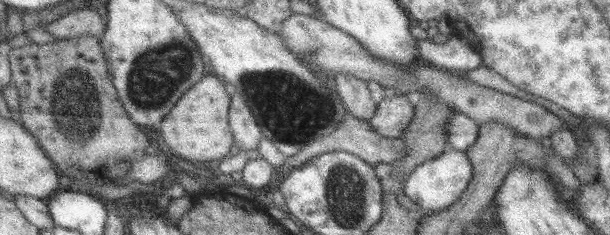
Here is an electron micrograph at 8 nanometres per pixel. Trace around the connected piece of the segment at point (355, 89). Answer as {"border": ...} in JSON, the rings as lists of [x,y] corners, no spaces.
{"border":[[[336,73],[334,85],[344,107],[354,117],[366,121],[372,117],[377,104],[372,101],[366,82],[352,75]]]}

